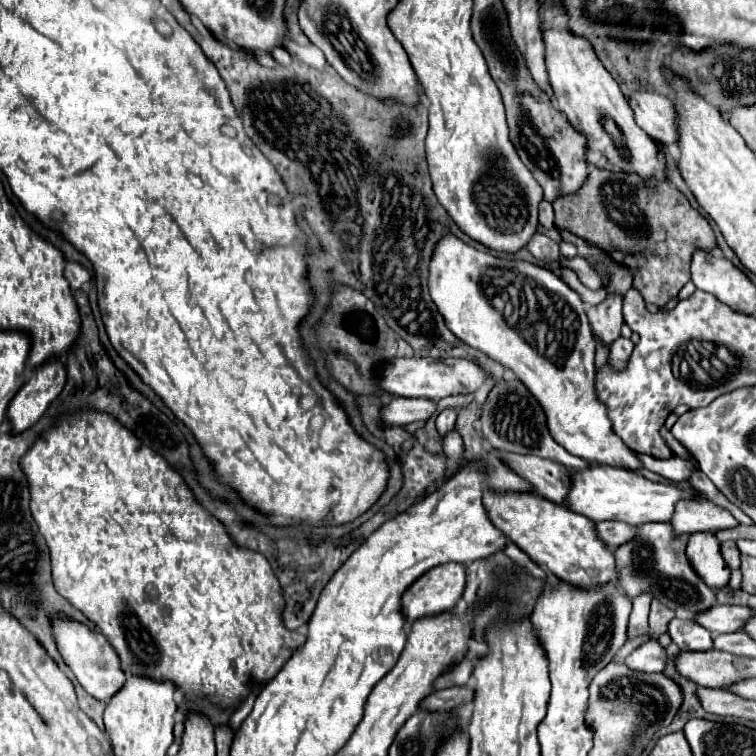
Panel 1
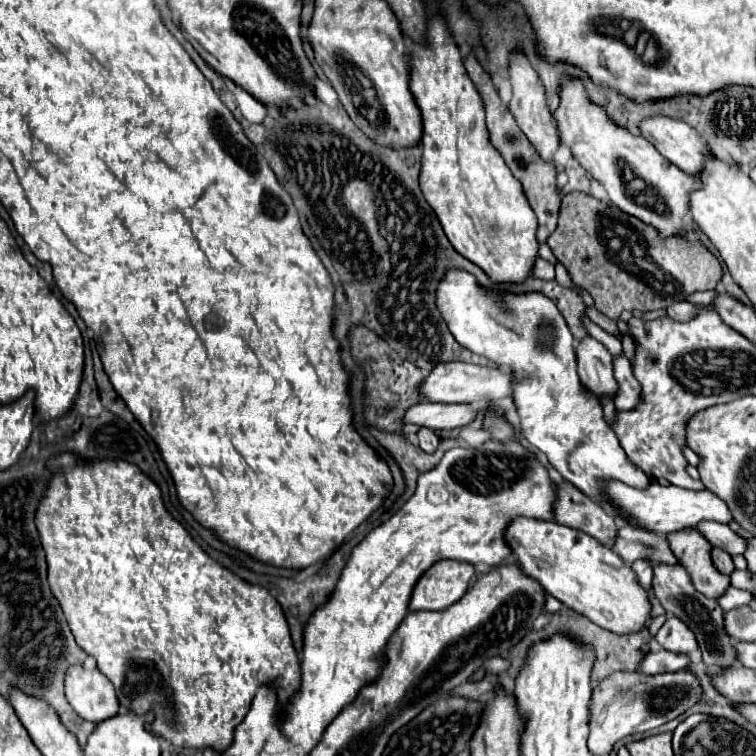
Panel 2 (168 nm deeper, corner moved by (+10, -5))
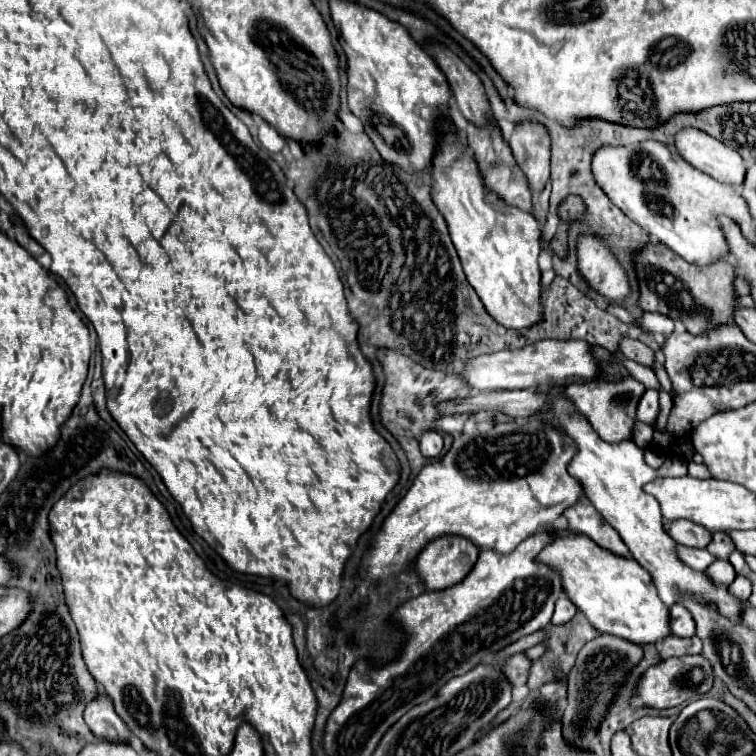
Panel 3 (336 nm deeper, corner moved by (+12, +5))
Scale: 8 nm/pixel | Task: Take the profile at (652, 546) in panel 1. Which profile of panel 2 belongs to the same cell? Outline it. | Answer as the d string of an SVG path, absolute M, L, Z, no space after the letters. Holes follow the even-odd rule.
M661 564L654 567L652 591L654 591L656 599L662 603L662 607L666 609L666 613L672 613L674 617L682 619L694 631L706 665L710 665L710 667L730 667L730 665L736 663L736 653L732 649L736 641L730 639L724 633L724 625L722 625L724 611L720 609L718 601L708 599L694 589L689 575L681 565Z

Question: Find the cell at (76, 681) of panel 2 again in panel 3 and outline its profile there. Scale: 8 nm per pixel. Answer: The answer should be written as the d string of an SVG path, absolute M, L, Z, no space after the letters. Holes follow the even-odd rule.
M102 693L98 699L86 705L84 711L86 725L98 739L108 739L108 741L124 741L130 743L130 731L124 725L124 721L118 717L114 711L112 701Z

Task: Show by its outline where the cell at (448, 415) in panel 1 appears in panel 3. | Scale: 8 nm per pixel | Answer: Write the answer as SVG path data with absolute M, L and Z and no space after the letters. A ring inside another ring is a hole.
M428 431L420 437L420 451L424 457L438 457L442 453L442 437L436 431Z

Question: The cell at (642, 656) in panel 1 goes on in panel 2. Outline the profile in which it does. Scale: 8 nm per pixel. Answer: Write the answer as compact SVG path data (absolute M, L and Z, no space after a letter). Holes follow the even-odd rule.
M660 649L660 651L646 653L638 665L638 671L646 675L658 675L658 673L668 673L668 671L680 671L688 663L690 663L688 655L676 655L672 651Z

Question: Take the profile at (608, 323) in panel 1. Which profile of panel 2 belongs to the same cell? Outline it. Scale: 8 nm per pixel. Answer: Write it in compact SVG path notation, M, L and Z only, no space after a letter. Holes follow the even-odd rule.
M594 337L582 339L576 347L576 357L578 357L578 375L582 383L596 395L616 395L616 381L612 375L612 355L610 351L596 341Z

